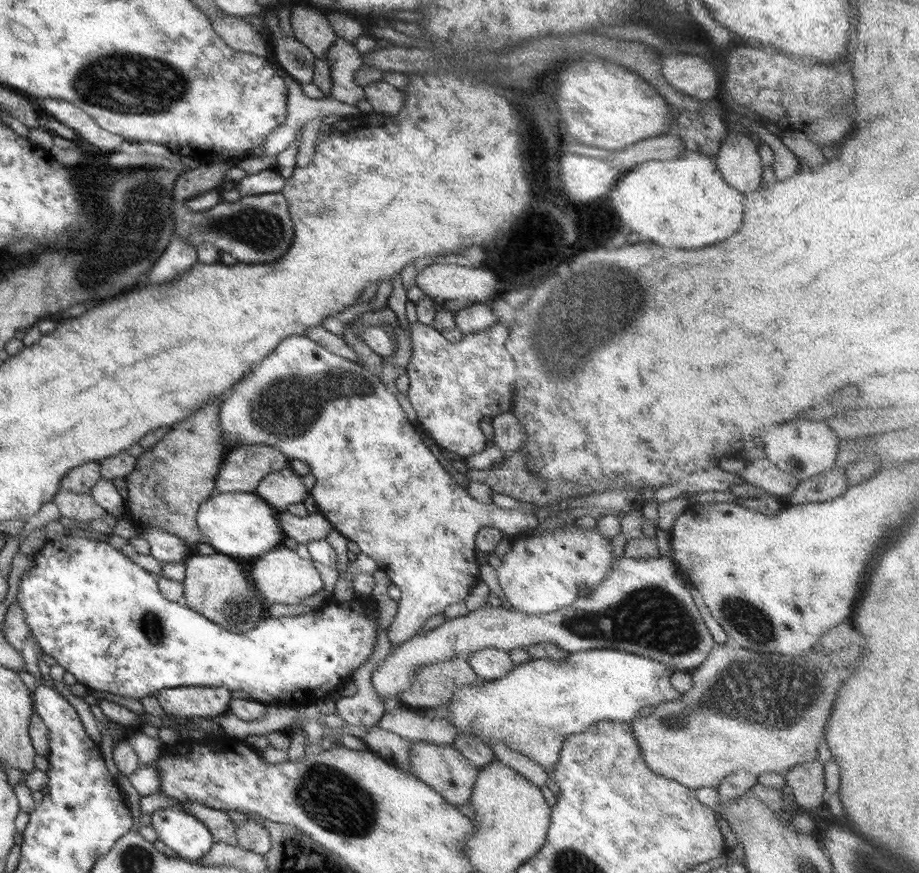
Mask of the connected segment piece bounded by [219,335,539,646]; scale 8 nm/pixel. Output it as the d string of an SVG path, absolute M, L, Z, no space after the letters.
M306 335L286 337L278 344L272 354L263 358L262 362L254 365L250 374L233 386L226 398L222 398L219 410L219 424L222 427L222 433L234 440L234 449L246 445L272 446L278 448L289 462L300 460L310 467L310 473L316 477L315 485L310 493L314 497L317 512L323 518L326 518L342 536L345 536L350 542L357 544L360 548L360 553L372 558L379 568L386 572L386 576L392 583L400 589L401 598L397 601L398 610L387 631L392 646L406 642L406 639L414 638L414 635L419 633L428 620L433 616L443 614L450 604L464 601L466 596L470 594L470 590L479 583L481 572L478 567L480 563L476 558L475 540L482 527L493 526L514 537L531 535L533 530L539 527L538 519L534 512L520 509L503 510L493 503L484 504L474 500L468 490L462 489L455 482L454 478L446 472L442 464L438 462L436 456L432 454L430 448L426 445L427 443L412 428L412 423L406 417L406 412L396 399L396 393L391 393L384 383L379 381L379 378L366 367L342 358L338 352L331 353L323 346L310 340Z

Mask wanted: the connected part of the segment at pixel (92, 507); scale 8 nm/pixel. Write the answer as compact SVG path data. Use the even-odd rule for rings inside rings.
M60 490L53 499L60 515L76 520L77 522L89 523L92 520L106 518L109 514L104 511L92 499L92 494L78 494Z

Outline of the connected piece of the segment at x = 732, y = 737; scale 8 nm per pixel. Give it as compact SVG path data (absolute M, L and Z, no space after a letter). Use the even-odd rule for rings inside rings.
M728 641L723 645L717 645L710 651L708 658L698 667L691 670L692 688L682 693L677 699L665 702L654 707L648 716L636 716L630 722L634 736L641 748L643 759L646 761L648 768L656 774L661 774L666 778L679 782L682 786L689 789L697 788L717 788L720 782L740 770L746 770L748 774L757 776L761 779L766 778L775 773L782 775L788 774L788 771L795 766L803 766L807 762L812 762L818 757L818 744L825 740L825 728L827 722L832 715L835 707L839 689L845 684L846 680L846 662L844 667L835 667L831 663L832 652L844 652L845 646L839 641L833 641L829 649L826 651L816 651L814 648L804 651L800 657L782 655L782 654L765 654L738 646L732 641Z

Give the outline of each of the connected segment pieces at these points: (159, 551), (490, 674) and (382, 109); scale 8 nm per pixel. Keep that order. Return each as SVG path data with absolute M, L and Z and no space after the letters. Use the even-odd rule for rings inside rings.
M157 524L144 527L141 536L150 544L150 555L161 564L180 562L189 549L177 536L162 530Z
M484 648L469 654L466 659L472 670L483 681L498 680L508 676L515 664L510 659L509 651Z
M374 82L363 91L365 99L373 106L374 113L395 115L403 108L403 93L386 82Z

